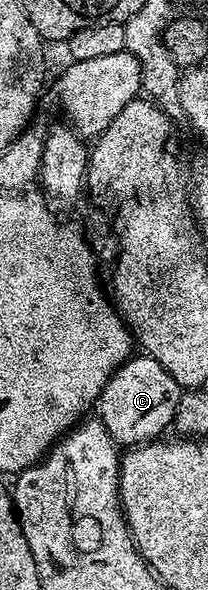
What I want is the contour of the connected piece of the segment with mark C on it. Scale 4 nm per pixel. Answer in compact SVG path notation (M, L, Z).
M131 356L122 366L117 366L104 388L100 392L96 403L96 417L102 421L104 428L108 428L108 436L112 436L115 446L119 448L133 448L147 442L161 439L167 429L173 427L176 408L180 404L184 391L167 370L155 360L145 356Z

